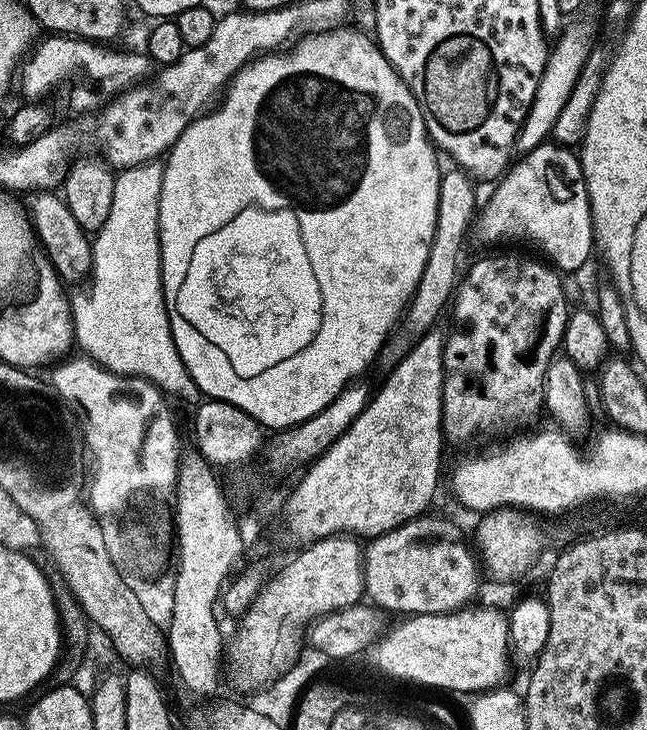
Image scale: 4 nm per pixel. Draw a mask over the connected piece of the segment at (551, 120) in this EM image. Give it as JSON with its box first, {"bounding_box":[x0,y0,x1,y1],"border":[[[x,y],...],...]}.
{"bounding_box":[515,24,598,154],"border":[[[576,24],[565,27],[564,35],[559,37],[555,46],[548,53],[548,65],[546,74],[542,74],[542,82],[538,86],[538,94],[532,103],[532,109],[528,111],[528,117],[524,128],[516,139],[515,151],[520,154],[527,154],[538,150],[542,145],[549,143],[550,137],[555,130],[555,124],[566,109],[570,96],[578,86],[578,80],[590,61],[590,56],[597,48],[598,40],[592,37],[592,32],[584,24]]]}

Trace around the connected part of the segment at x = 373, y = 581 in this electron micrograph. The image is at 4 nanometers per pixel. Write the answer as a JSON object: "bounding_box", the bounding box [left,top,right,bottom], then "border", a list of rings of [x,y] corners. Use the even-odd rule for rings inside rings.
{"bounding_box":[364,514,482,616],"border":[[[425,514],[416,520],[403,524],[400,528],[395,528],[382,536],[375,537],[365,549],[364,557],[364,589],[367,599],[381,611],[398,612],[401,616],[441,616],[446,613],[458,612],[469,607],[475,600],[473,600],[480,588],[480,576],[482,578],[482,570],[477,558],[477,555],[466,546],[463,532],[452,522],[442,518],[436,518],[433,514]]]}

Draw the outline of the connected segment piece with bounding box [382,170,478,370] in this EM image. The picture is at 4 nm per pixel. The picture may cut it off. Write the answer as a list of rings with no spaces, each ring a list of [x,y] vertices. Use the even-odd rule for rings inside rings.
[[[455,170],[456,172],[445,171],[440,182],[440,213],[438,214],[438,226],[436,227],[436,237],[432,243],[430,250],[430,262],[426,262],[426,274],[422,274],[422,282],[418,286],[415,296],[412,298],[412,303],[406,310],[406,315],[403,317],[400,331],[391,341],[387,352],[383,355],[382,364],[385,364],[385,369],[391,370],[397,368],[402,362],[402,358],[406,358],[406,354],[410,354],[410,350],[427,332],[433,331],[437,327],[436,322],[440,318],[440,314],[449,309],[451,300],[456,293],[458,283],[462,278],[462,268],[460,270],[460,251],[464,248],[464,238],[468,234],[468,226],[477,219],[478,204],[476,208],[476,187],[477,181],[469,176],[463,170]]]

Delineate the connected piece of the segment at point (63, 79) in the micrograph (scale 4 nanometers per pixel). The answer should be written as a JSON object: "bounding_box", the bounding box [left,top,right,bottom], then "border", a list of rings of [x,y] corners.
{"bounding_box":[18,34,154,102],"border":[[[52,34],[47,38],[49,40],[41,39],[23,61],[22,71],[18,76],[18,88],[24,91],[25,101],[44,102],[59,84],[64,84],[75,76],[88,84],[96,84],[104,98],[115,98],[128,89],[145,83],[153,75],[154,63],[147,54],[139,56],[136,52],[111,52],[111,47],[66,35]]]}

